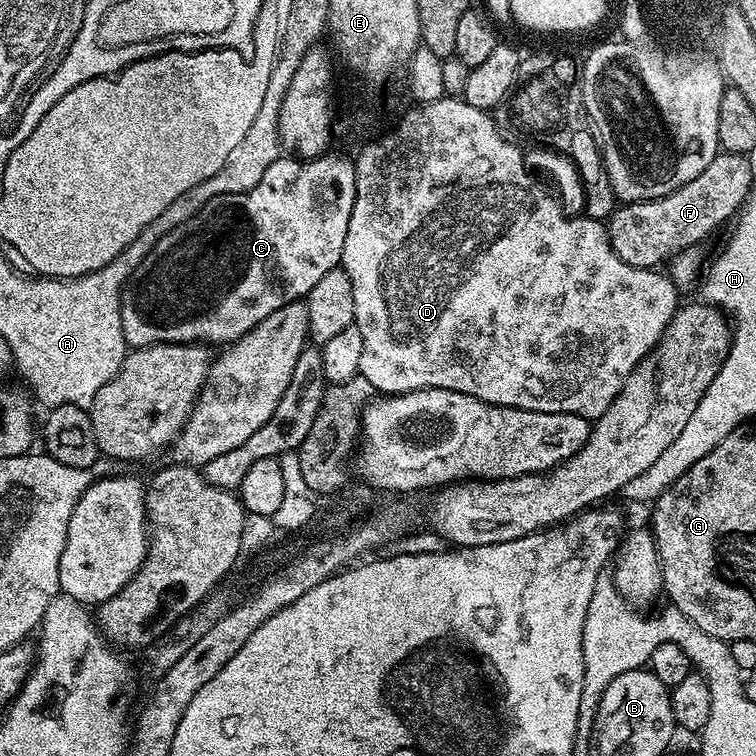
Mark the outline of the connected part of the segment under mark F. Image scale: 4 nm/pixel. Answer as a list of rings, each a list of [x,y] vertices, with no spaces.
[[[721,151],[714,162],[710,162],[698,178],[686,182],[686,186],[662,198],[617,207],[606,221],[608,241],[614,254],[635,268],[656,268],[667,265],[673,256],[688,248],[703,245],[703,240],[715,228],[727,225],[739,213],[749,192],[753,191],[748,160],[747,155],[739,152]]]

